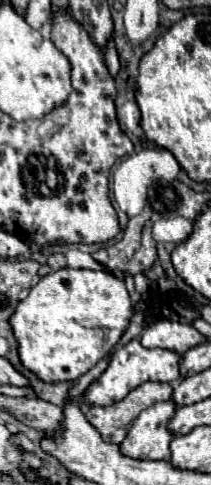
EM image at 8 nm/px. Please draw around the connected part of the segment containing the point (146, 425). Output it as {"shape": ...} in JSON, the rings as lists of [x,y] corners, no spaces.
{"shape":[[[174,400],[146,408],[134,420],[126,440],[120,444],[122,454],[142,460],[168,460],[170,440],[176,438],[174,432],[170,432],[168,424],[178,408],[180,406],[174,404]]]}

